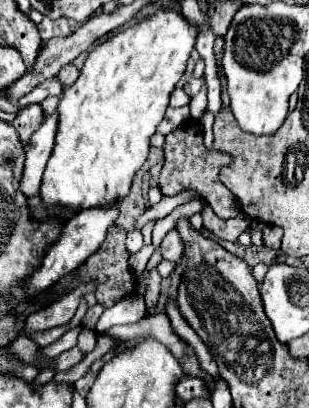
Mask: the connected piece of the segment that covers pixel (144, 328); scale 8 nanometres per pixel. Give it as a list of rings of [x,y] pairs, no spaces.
[[[155,313],[155,315],[147,315],[143,321],[133,323],[133,325],[117,325],[113,329],[109,329],[109,335],[121,337],[125,341],[143,341],[143,339],[155,339],[161,345],[165,345],[175,357],[179,357],[183,369],[187,375],[191,377],[199,377],[203,379],[205,387],[209,391],[215,389],[215,379],[211,375],[207,375],[197,361],[197,355],[193,351],[193,347],[189,343],[185,343],[171,327],[171,321],[165,313]]]

